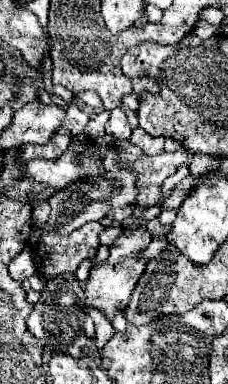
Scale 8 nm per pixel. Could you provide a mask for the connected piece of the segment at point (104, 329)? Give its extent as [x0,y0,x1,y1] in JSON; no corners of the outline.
[88,308,115,354]

